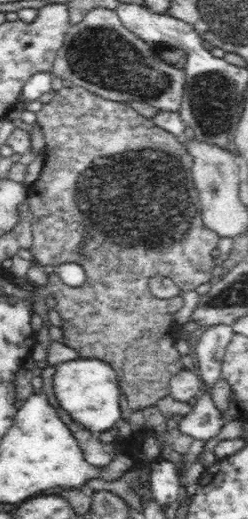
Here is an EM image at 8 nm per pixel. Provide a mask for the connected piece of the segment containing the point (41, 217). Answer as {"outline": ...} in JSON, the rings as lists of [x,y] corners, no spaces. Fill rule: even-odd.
{"outline":[[[62,87],[55,92],[50,102],[42,105],[40,111],[35,113],[35,116],[37,118],[36,124],[42,127],[42,132],[44,133],[46,164],[44,164],[44,170],[40,179],[33,183],[32,188],[28,192],[30,224],[33,236],[32,245],[29,248],[33,262],[30,262],[30,264],[33,267],[33,264],[54,266],[61,262],[75,262],[83,267],[85,279],[80,286],[68,286],[52,273],[47,274],[46,283],[41,286],[46,291],[45,296],[50,296],[54,300],[53,309],[60,316],[61,343],[75,350],[79,357],[95,358],[110,363],[114,371],[118,370],[118,378],[122,378],[121,394],[126,397],[130,411],[144,411],[150,406],[155,406],[156,402],[166,397],[170,391],[170,378],[186,369],[180,359],[181,355],[174,348],[174,344],[178,339],[178,324],[176,319],[174,319],[174,314],[184,306],[184,297],[176,295],[166,299],[157,298],[148,289],[150,278],[157,274],[158,276],[164,276],[164,278],[170,278],[182,292],[192,292],[201,284],[215,280],[212,270],[214,270],[216,264],[214,263],[214,257],[212,257],[212,250],[217,247],[219,236],[200,220],[200,202],[196,198],[196,189],[194,184],[192,184],[192,178],[190,178],[190,174],[192,174],[190,173],[190,167],[193,159],[185,150],[185,146],[179,141],[179,136],[162,130],[156,123],[151,122],[123,102],[105,99],[82,87]],[[122,366],[130,366],[130,370],[126,370],[126,374],[122,374]]]}

